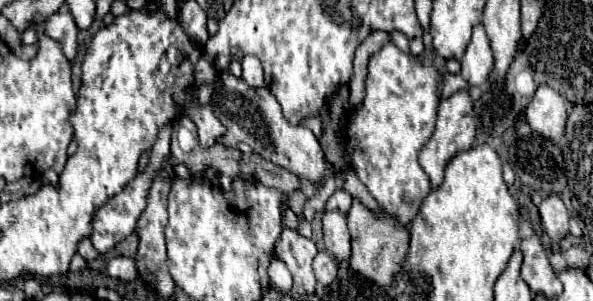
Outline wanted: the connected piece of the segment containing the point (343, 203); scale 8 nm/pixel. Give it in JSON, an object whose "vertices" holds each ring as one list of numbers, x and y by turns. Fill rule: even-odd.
{"vertices":[[338,189,338,191,330,197,330,201,326,203,326,211,340,211,340,213,348,215,350,205,352,205,352,197,350,197,344,189]]}

